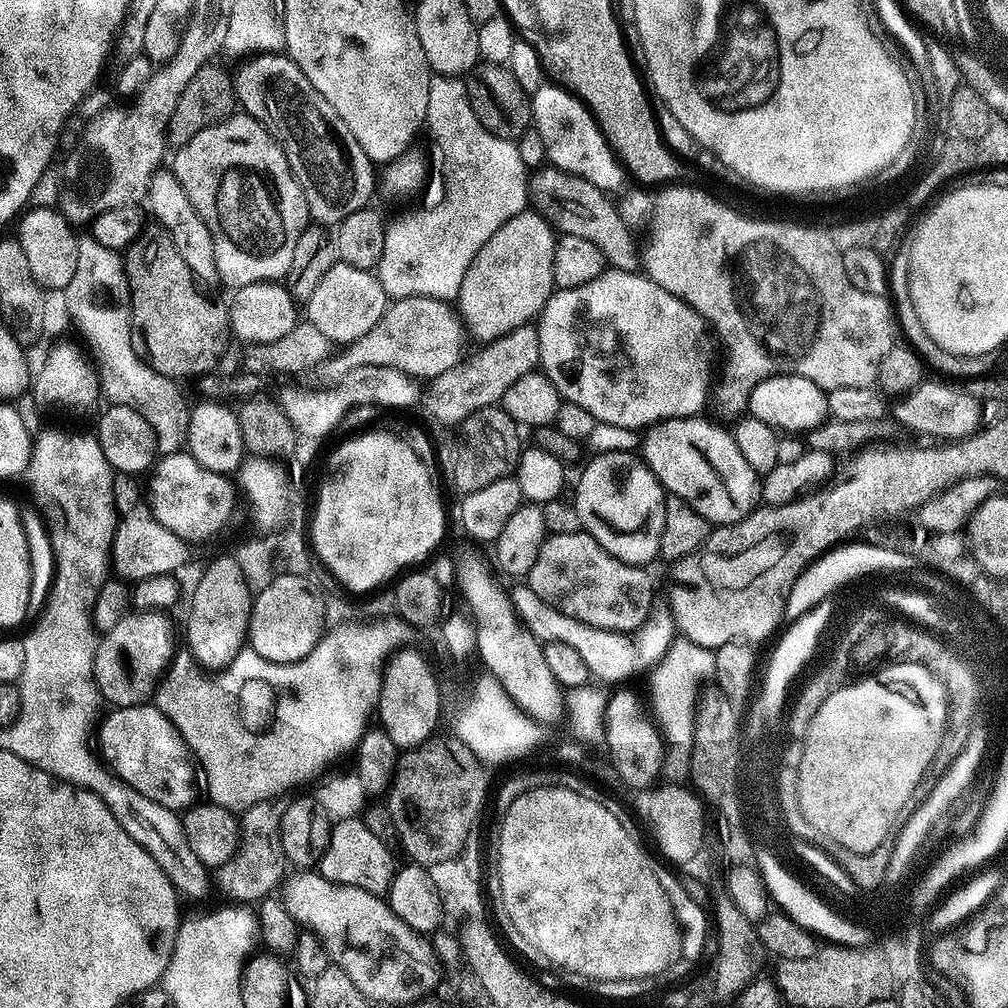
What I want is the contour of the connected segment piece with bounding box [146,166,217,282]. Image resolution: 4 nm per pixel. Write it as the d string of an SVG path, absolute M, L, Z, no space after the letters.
M161 166L157 168L155 172L152 173L152 177L150 178L150 182L148 186L148 195L146 197L146 205L147 204L149 208L149 209L147 208L147 211L150 213L150 216L151 216L150 211L152 211L153 218L156 219L158 223L160 223L157 225L159 225L159 227L163 230L163 232L166 233L166 235L171 238L171 240L174 242L174 246L178 246L178 254L182 254L182 259L186 261L186 266L190 266L190 270L192 271L192 273L195 274L197 281L200 282L205 282L204 280L215 281L217 279L216 263L214 262L214 248L213 248L212 239L210 238L210 232L206 230L206 224L202 222L202 218L198 214L198 210L194 210L194 206L190 202L190 198L186 198L186 190L182 190L182 182L178 182L178 178L176 177L176 175L172 173L171 167Z

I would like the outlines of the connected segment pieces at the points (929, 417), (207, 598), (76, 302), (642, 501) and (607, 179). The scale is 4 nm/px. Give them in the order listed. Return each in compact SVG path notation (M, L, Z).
M940 378L925 379L920 385L916 387L913 392L909 392L907 396L899 401L900 404L896 408L896 420L904 428L909 428L912 432L918 432L922 436L937 436L937 441L940 442L959 442L966 439L968 436L975 436L977 432L981 431L982 423L980 419L983 418L984 412L982 409L982 401L974 398L968 392L967 387L960 386L955 388L955 383L945 382Z
M235 555L220 556L200 576L196 589L192 592L192 605L188 608L188 648L193 660L205 670L223 670L245 647L248 639L248 623L252 613L254 595L247 589Z
M91 238L77 239L76 245L78 266L74 266L74 278L70 278L70 286L62 289L62 296L69 318L84 335L83 343L90 349L91 359L103 377L103 395L116 395L112 397L122 398L123 403L138 410L154 430L157 449L183 449L188 439L190 404L184 401L176 385L179 383L173 377L155 372L134 350L132 299L121 253Z
M601 452L580 472L574 503L580 527L614 558L648 566L660 555L662 522L666 522L665 490L660 479L636 452Z
M545 82L536 92L531 93L530 99L531 127L542 138L544 155L551 167L574 174L609 194L626 180L626 173L617 160L616 153L600 133L600 127L596 125L596 119L592 117L588 107L577 96L555 82Z

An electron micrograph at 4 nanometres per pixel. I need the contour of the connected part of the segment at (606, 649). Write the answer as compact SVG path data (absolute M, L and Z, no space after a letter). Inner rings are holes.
M524 582L513 583L510 595L512 605L518 614L518 618L524 623L524 627L530 629L541 643L560 641L568 643L578 651L588 668L589 675L593 679L600 679L608 684L616 684L634 677L645 670L655 667L657 661L664 656L676 638L676 624L673 622L673 614L669 608L669 602L665 595L653 595L650 613L638 629L633 632L614 631L611 628L592 627L588 623L558 611L550 606L544 599L534 593L532 587Z

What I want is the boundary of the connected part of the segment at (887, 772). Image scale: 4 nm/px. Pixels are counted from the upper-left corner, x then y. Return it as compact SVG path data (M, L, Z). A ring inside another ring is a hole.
M892 662L880 669L882 670L877 676L868 676L865 680L857 679L855 682L849 682L822 702L821 708L814 714L811 723L812 734L804 740L806 742L804 772L800 772L798 781L800 800L804 800L804 812L808 812L808 816L812 816L812 824L815 824L815 829L819 829L826 838L834 838L834 842L842 842L842 846L846 846L846 850L855 852L872 852L879 844L885 843L889 839L887 837L888 827L891 826L892 819L900 811L905 811L910 794L914 790L914 786L918 786L918 778L922 778L922 774L930 766L930 762L938 750L938 742L942 742L942 734L948 724L948 695L940 679L934 674L930 674L930 670L926 670L926 666L911 662Z

